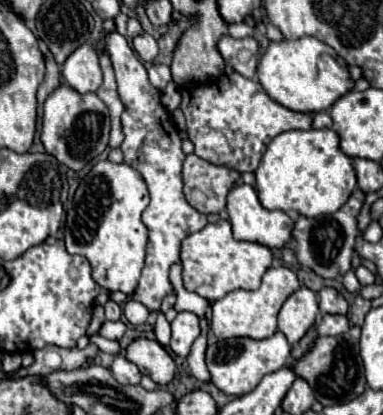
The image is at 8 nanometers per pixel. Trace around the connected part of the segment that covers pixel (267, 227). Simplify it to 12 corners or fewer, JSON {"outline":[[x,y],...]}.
{"outline":[[251,185],[227,195],[237,241],[281,249],[291,243],[293,217],[269,211]]}

